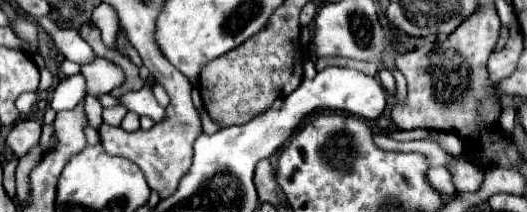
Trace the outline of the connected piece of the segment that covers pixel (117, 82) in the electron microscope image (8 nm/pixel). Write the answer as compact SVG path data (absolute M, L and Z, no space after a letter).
M96 58L92 64L84 64L82 74L88 84L88 94L92 96L112 92L114 88L124 84L122 68L118 68L114 62L104 58Z

